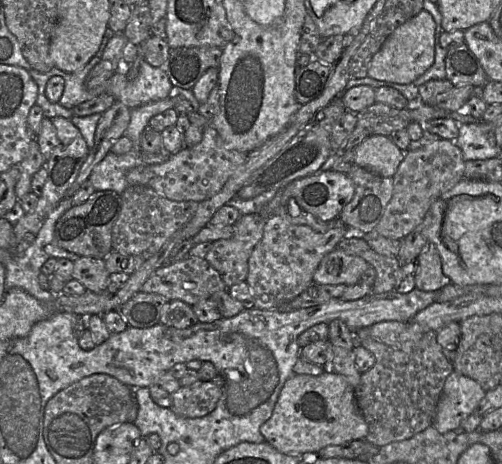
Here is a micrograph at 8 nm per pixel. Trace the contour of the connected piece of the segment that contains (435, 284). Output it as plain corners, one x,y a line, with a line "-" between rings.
427,242
418,258
419,267
415,276
415,288
421,291
437,291
451,281
442,271
441,257
436,246

